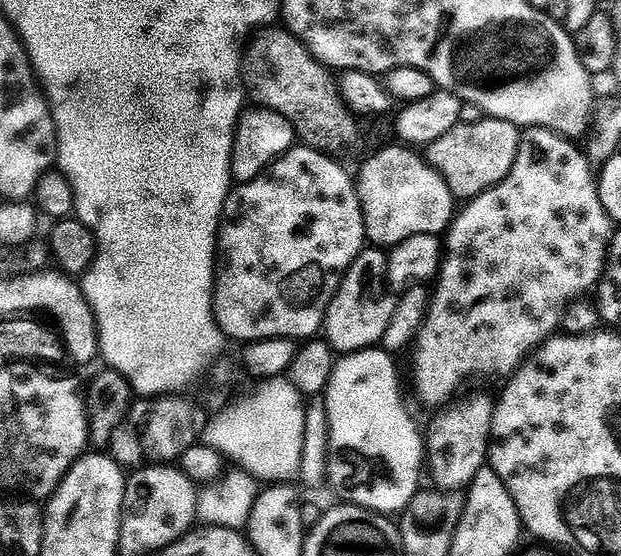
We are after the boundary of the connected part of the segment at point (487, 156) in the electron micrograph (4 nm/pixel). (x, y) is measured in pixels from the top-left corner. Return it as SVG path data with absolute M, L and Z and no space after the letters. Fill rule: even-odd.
M483 118L475 124L459 123L444 138L436 138L424 152L450 187L450 193L462 202L469 202L481 192L494 188L512 170L518 153L520 129L507 120Z

